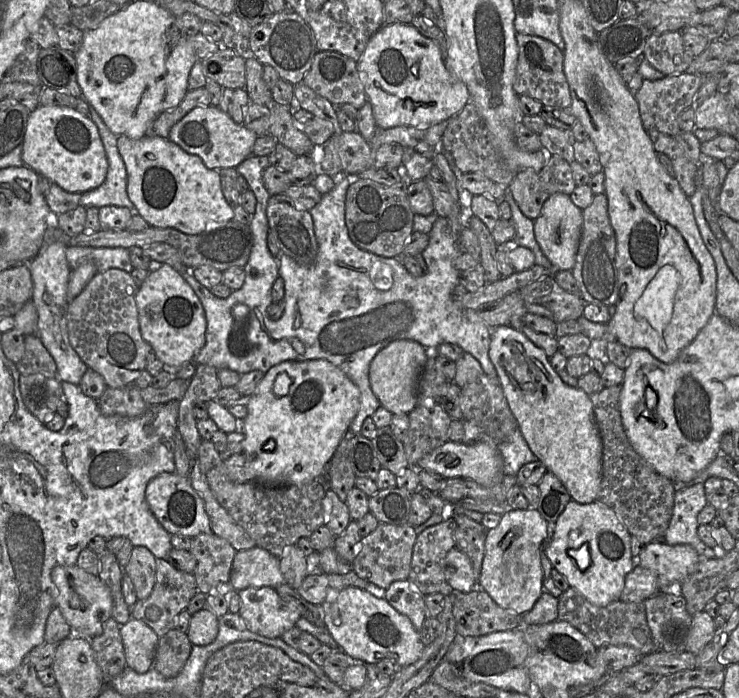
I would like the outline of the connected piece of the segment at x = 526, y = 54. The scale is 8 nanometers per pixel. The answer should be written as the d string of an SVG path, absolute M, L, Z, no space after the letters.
M517 33L519 48L514 91L540 101L544 106L569 109L572 104L569 85L564 73L564 53L552 42L534 35Z

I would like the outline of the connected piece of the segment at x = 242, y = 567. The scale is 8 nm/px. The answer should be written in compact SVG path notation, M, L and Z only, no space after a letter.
M259 547L237 551L229 584L236 591L249 587L275 588L285 584L279 557Z

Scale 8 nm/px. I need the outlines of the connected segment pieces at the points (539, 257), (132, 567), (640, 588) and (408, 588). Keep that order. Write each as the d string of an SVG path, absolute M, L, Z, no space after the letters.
M506 192L504 198L511 207L512 220L515 223L516 234L513 240L517 241L519 246L530 249L535 255L535 264L542 266L549 270L550 275L553 275L557 269L550 260L544 255L541 250L534 233L534 220L525 216L513 196Z
M134 547L124 573L130 578L138 600L144 600L151 594L156 579L156 558L145 547Z
M635 566L626 576L620 600L623 602L644 602L659 592L656 575L648 569Z
M409 580L394 581L385 589L384 599L399 613L407 616L419 632L428 618L425 595Z

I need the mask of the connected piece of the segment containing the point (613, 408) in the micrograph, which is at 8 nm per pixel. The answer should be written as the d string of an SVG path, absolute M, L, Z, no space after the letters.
M615 385L590 395L603 446L602 480L596 500L614 510L632 539L637 540L642 548L650 542L661 540L667 530L672 517L677 485L672 480L657 473L631 446L622 423L620 394L621 385Z

